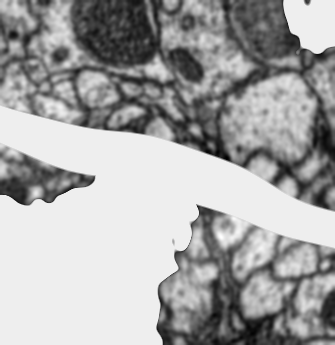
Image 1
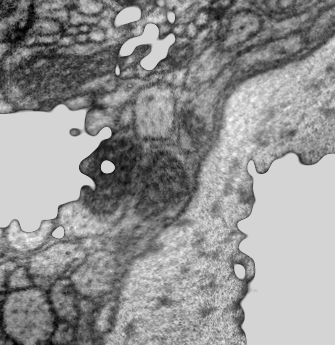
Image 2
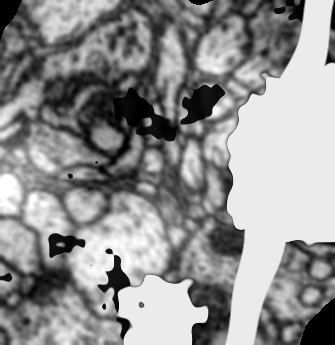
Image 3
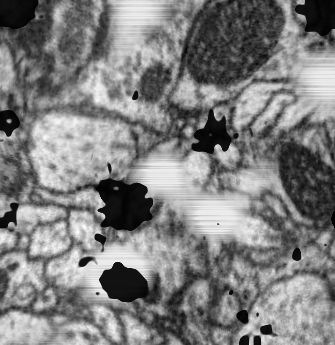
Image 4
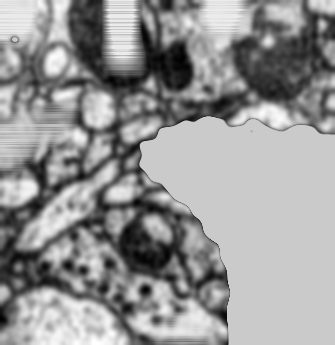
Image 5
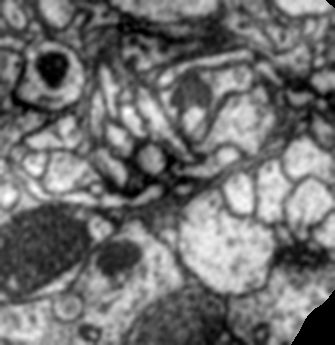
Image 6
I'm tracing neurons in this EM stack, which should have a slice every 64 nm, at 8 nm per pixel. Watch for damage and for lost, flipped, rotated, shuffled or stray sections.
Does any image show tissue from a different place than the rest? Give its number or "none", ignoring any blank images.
2

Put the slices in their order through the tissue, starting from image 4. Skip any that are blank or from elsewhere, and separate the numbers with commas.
4, 1, 6, 3, 5

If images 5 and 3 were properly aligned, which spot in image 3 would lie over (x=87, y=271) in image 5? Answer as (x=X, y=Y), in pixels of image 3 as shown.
(x=111, y=39)

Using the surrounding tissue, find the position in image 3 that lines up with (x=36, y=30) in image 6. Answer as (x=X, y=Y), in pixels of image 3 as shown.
(x=225, y=5)

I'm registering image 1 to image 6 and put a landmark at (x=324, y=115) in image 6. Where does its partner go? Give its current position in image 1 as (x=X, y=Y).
(x=250, y=344)

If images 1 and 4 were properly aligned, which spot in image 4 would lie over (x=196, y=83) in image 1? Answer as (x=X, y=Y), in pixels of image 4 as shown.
(x=151, y=100)

